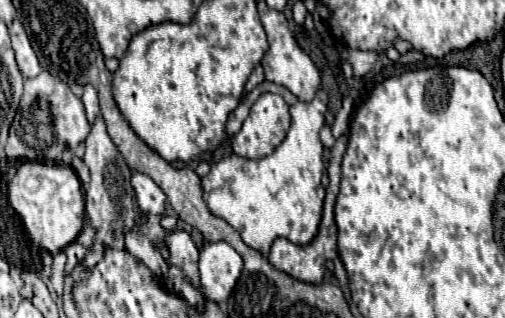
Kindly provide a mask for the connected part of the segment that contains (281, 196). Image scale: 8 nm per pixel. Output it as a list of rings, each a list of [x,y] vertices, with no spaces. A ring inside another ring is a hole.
[[[263,82],[253,92],[249,92],[249,96],[229,116],[229,136],[241,130],[241,124],[247,118],[251,106],[265,92],[279,94],[289,104],[291,128],[285,140],[275,148],[273,154],[259,160],[225,156],[219,162],[211,164],[211,172],[201,178],[203,198],[209,210],[215,216],[227,220],[241,234],[243,242],[253,250],[259,250],[263,256],[269,254],[275,238],[287,238],[293,244],[309,244],[317,234],[326,193],[321,184],[323,144],[319,140],[319,130],[325,124],[327,112],[327,92],[323,88],[317,90],[311,102],[301,102],[287,88],[273,82]]]

